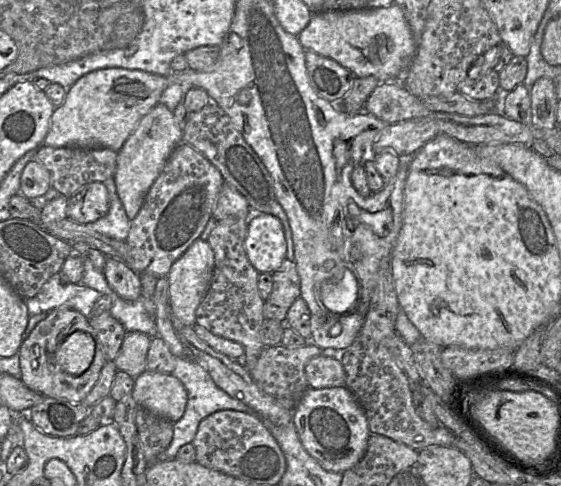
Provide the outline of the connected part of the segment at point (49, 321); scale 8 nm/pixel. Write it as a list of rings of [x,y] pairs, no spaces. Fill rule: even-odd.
[[[54,309],[32,330],[29,337],[23,340],[20,349],[20,375],[24,385],[44,397],[66,399],[72,404],[81,404],[96,384],[100,372],[106,364],[102,345],[95,330],[90,326],[89,319],[80,312],[69,309]],[[81,331],[88,333],[96,342],[94,359],[90,367],[79,376],[64,373],[57,365],[55,353],[63,341],[72,333]]]

